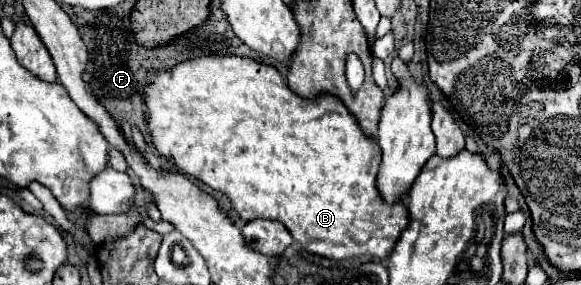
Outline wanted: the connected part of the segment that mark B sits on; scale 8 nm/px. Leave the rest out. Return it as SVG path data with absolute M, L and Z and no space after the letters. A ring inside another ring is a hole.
M204 56L160 72L144 92L148 126L156 150L172 158L180 172L190 174L212 190L224 192L240 218L268 218L282 222L306 252L344 260L370 256L384 260L410 224L404 202L388 204L378 188L380 146L366 136L358 120L334 94L300 98L290 90L274 66L240 56Z

